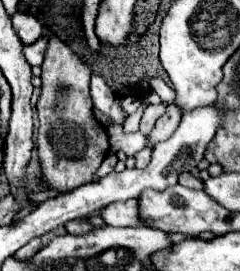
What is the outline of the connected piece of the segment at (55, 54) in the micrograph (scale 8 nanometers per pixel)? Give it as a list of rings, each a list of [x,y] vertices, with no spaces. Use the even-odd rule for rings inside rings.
[[[50,36],[42,64],[42,92],[38,98],[38,156],[42,174],[52,188],[70,192],[92,182],[94,172],[108,152],[108,134],[94,118],[90,98],[90,68],[56,36]]]

